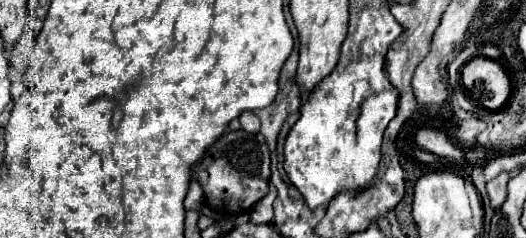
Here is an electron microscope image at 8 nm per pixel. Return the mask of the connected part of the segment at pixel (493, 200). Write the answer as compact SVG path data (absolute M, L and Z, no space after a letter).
M502 172L498 174L496 178L492 178L488 184L486 184L486 190L488 190L488 196L490 196L490 204L494 210L498 210L504 200L506 200L506 184L510 180L510 172Z

